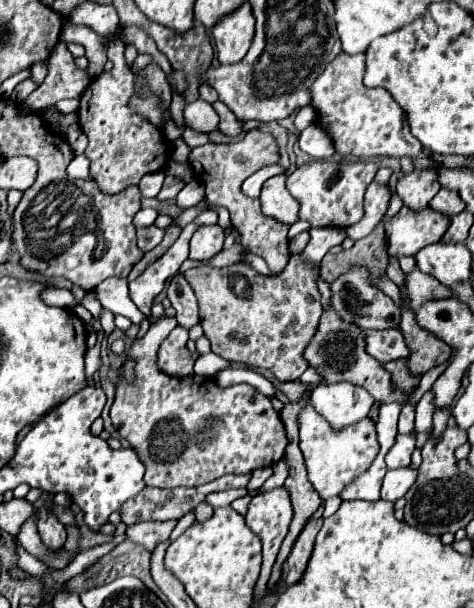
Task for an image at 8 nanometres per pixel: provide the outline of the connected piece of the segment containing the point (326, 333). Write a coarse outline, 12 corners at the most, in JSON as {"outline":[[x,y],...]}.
{"outline":[[322,315],[304,351],[328,383],[350,381],[400,401],[398,433],[414,429],[412,391],[364,351],[362,329]]}

